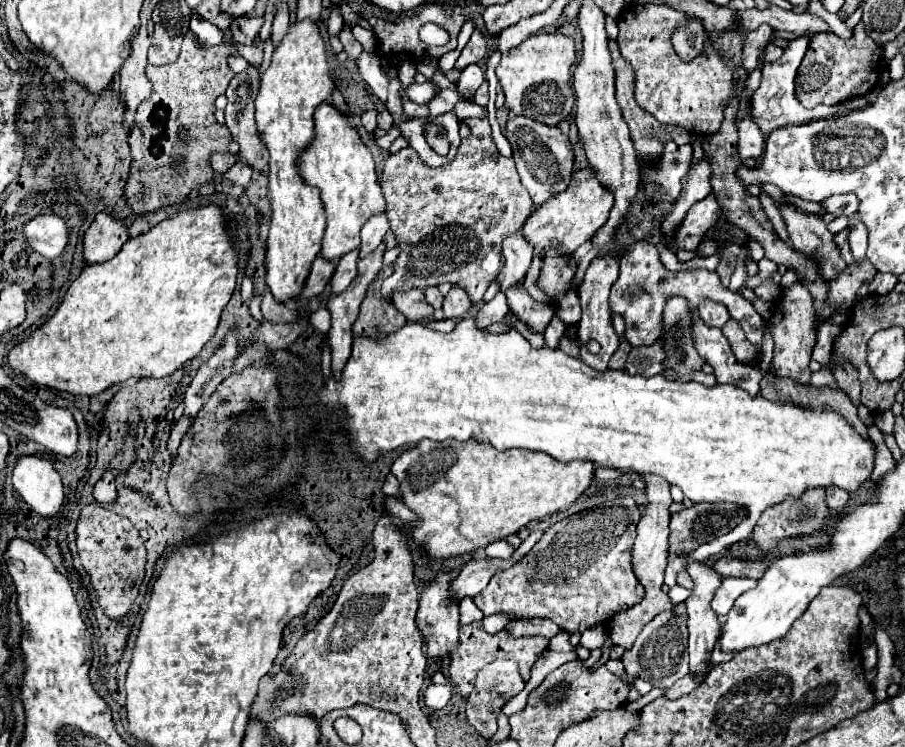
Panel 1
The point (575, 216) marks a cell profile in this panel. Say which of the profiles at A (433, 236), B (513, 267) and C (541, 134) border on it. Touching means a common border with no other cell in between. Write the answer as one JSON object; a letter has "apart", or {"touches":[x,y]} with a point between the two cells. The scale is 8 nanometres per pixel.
{"A":{"touches":[527,218]},"B":{"touches":[526,239]},"C":{"touches":[559,192]}}

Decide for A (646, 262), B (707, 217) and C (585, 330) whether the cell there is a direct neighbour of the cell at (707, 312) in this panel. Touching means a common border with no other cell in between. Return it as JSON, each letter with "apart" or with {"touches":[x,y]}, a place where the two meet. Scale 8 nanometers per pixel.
{"A":{"touches":[717,301]},"B":"apart","C":"apart"}

